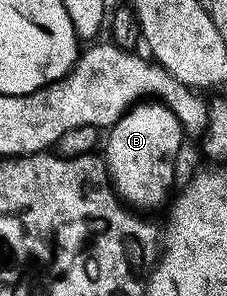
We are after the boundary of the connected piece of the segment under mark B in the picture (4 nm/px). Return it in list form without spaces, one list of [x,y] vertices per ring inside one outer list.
[[[141,100],[132,106],[110,127],[106,134],[106,146],[108,142],[106,161],[117,195],[129,207],[140,212],[152,212],[148,210],[162,205],[164,201],[167,203],[168,193],[171,192],[172,185],[176,182],[176,157],[179,156],[180,145],[184,141],[186,141],[184,129],[180,126],[178,116],[174,116],[170,108],[166,108],[155,100]]]

